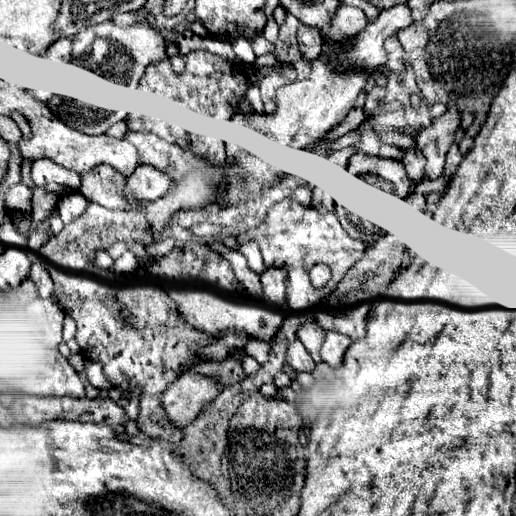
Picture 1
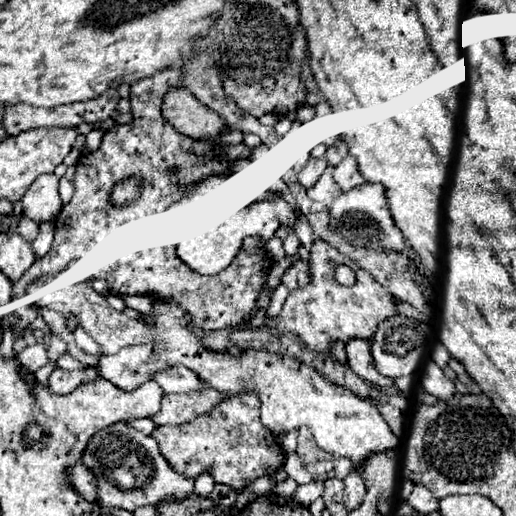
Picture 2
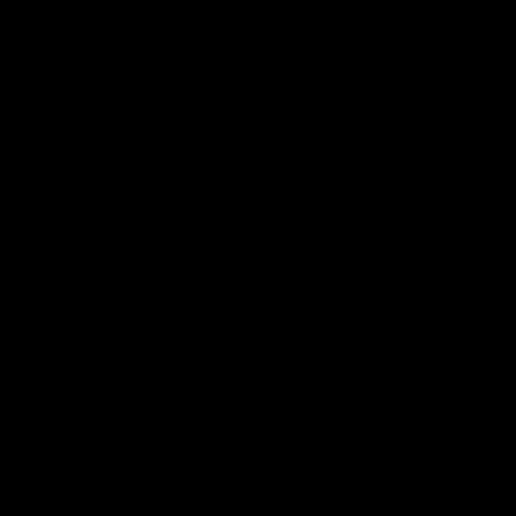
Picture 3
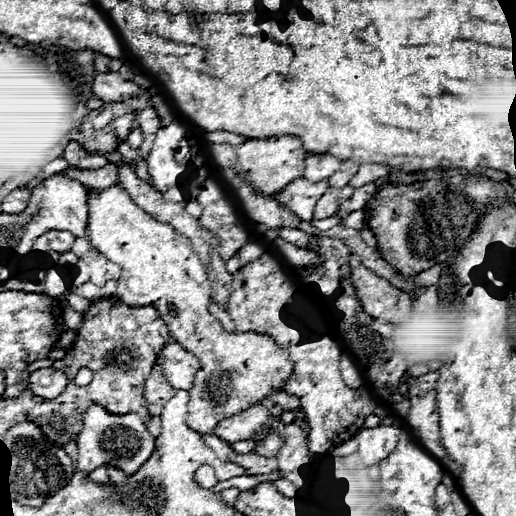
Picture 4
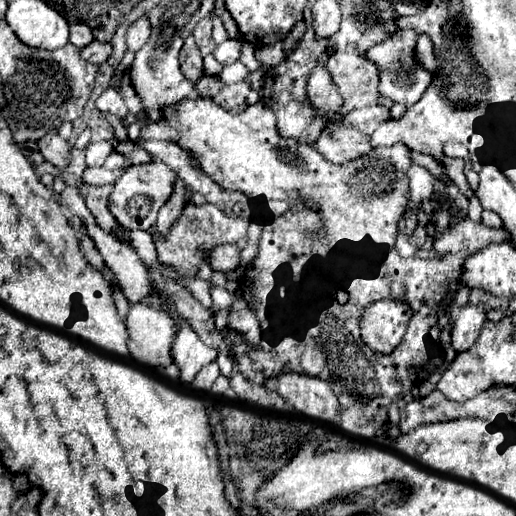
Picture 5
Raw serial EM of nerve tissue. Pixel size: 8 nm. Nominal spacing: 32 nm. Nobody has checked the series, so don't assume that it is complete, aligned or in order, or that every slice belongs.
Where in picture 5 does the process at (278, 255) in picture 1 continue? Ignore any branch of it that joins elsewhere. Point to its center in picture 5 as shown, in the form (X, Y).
(190, 239)

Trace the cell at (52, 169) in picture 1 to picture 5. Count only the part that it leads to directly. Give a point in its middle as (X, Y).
(457, 149)

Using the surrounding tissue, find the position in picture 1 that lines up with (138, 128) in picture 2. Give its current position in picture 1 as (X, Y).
(141, 385)

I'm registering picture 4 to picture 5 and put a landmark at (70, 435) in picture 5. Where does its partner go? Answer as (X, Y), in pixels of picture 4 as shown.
(386, 27)

